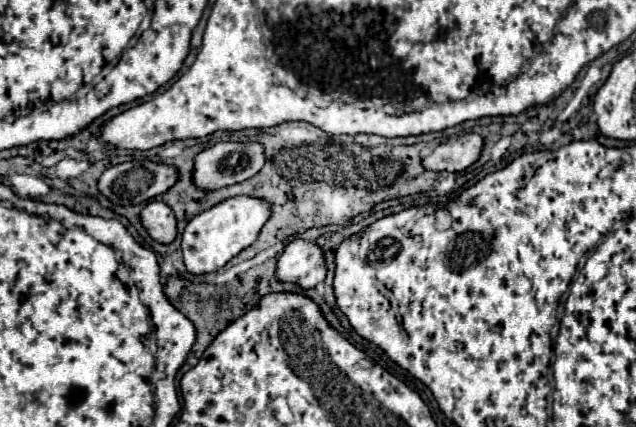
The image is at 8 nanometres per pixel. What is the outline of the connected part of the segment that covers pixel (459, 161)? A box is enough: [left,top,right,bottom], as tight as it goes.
[424,132,484,172]

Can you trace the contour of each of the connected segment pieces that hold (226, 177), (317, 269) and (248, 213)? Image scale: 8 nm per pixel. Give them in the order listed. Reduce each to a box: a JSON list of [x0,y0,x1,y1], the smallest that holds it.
[[194,142,264,190],[276,238,326,288],[182,196,272,274]]

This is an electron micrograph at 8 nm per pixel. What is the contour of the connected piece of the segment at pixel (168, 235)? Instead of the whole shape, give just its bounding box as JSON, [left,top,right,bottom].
[142,200,178,244]

